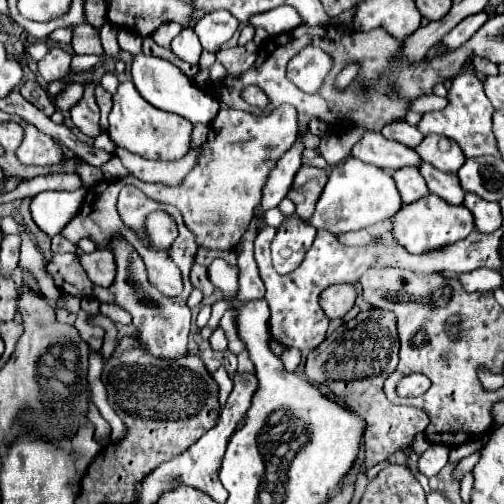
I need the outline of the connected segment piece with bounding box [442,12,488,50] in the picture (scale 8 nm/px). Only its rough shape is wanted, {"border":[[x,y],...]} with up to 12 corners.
{"border":[[486,12],[464,18],[442,46],[456,50],[488,20]]}

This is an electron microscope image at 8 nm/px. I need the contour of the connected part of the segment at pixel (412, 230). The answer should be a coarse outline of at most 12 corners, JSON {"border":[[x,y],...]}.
{"border":[[436,194],[404,204],[392,234],[410,254],[466,238],[474,216]]}

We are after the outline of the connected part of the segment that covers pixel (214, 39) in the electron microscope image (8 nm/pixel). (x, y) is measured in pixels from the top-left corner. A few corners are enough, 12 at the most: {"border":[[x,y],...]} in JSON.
{"border":[[226,10],[204,14],[194,32],[204,50],[216,52],[240,22]]}

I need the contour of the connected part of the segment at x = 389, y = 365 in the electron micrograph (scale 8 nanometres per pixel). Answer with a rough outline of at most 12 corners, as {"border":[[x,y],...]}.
{"border":[[372,308],[306,358],[306,378],[366,420],[360,472],[410,446],[424,410],[394,406],[394,314]]}

